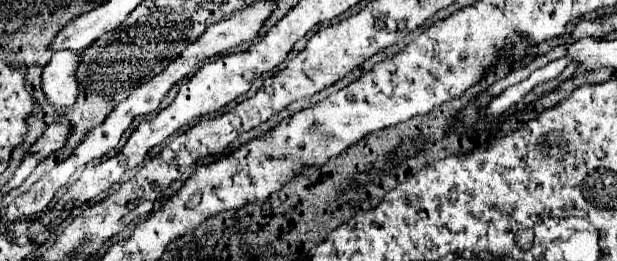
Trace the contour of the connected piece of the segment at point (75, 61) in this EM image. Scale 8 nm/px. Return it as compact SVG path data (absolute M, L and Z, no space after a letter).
M57 52L51 62L43 68L43 92L49 102L61 112L75 104L77 88L77 66L81 64L81 54L75 52Z

